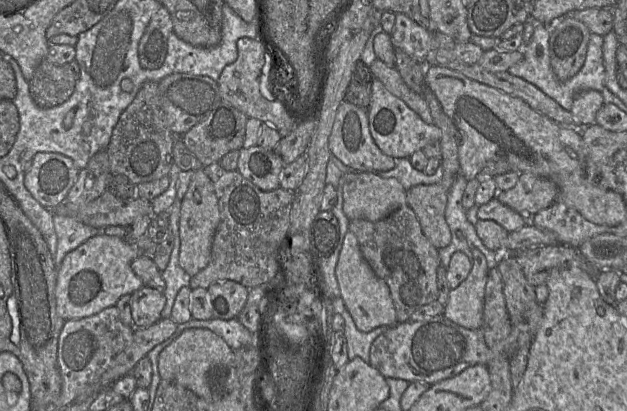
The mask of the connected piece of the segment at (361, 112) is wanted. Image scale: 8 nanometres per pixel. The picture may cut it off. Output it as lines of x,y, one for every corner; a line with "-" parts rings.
343,101
337,110
329,137
329,149
343,164
360,172
385,172
396,165
396,160
384,154
375,143
369,129
367,110
347,101

